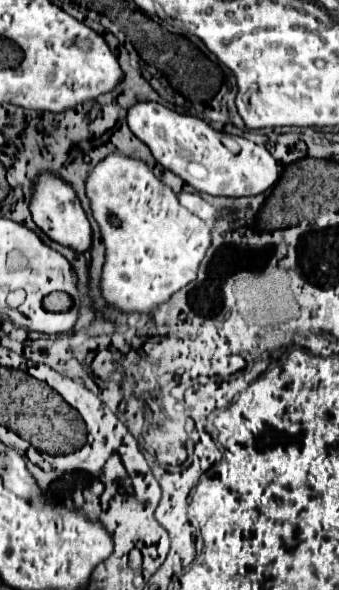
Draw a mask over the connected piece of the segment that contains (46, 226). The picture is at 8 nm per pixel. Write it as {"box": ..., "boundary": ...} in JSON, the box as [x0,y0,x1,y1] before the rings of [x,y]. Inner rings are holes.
{"box":[30,174,92,252],"boundary":[[[40,174],[36,184],[34,184],[34,194],[32,194],[32,202],[30,202],[30,212],[32,212],[32,220],[36,222],[36,226],[54,242],[74,250],[74,252],[88,252],[90,244],[92,244],[92,228],[90,222],[86,218],[86,212],[80,206],[78,196],[74,194],[74,190],[70,188],[70,184],[66,184],[62,178],[56,178],[54,174]]]}

